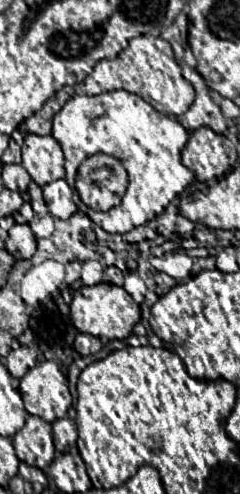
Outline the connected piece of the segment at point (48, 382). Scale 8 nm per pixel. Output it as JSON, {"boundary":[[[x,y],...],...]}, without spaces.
{"boundary":[[[52,361],[32,367],[20,379],[20,395],[24,397],[26,411],[48,423],[62,419],[72,407],[68,380]]]}

